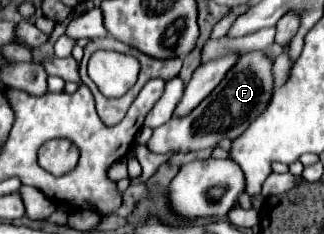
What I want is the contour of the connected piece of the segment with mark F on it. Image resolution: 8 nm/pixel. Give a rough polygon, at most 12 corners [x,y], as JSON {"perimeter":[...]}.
{"perimeter":[[249,52],[187,116],[155,128],[151,152],[237,138],[273,94],[265,52]]}

